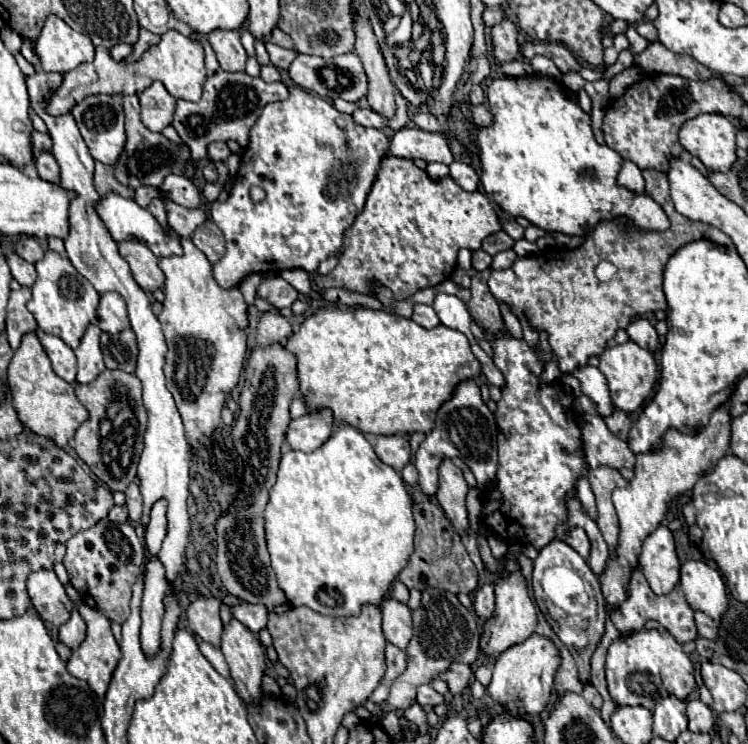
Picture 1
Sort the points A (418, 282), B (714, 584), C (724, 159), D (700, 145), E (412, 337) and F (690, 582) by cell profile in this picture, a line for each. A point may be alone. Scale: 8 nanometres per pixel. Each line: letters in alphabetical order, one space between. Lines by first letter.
A
B F
C D
E

